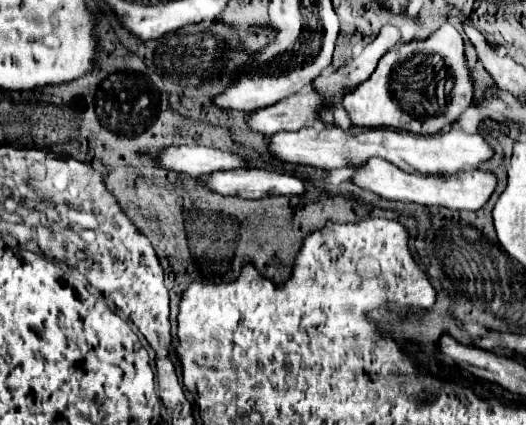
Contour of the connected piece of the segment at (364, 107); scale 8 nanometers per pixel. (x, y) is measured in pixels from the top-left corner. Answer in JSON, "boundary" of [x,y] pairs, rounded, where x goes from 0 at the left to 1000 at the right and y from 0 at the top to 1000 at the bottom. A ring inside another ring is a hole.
{"boundary":[[[846,54],[804,96],[755,101],[747,115],[740,115],[721,139],[709,176],[652,228],[652,252],[675,299],[732,299],[819,318],[861,289],[895,247],[895,238],[899,200],[880,134],[880,92],[865,64]],[[789,162],[823,162],[823,176],[812,176],[808,167],[793,176],[797,167]],[[827,162],[835,162],[835,176],[827,176]],[[755,228],[774,228],[774,261],[762,252]]]}

